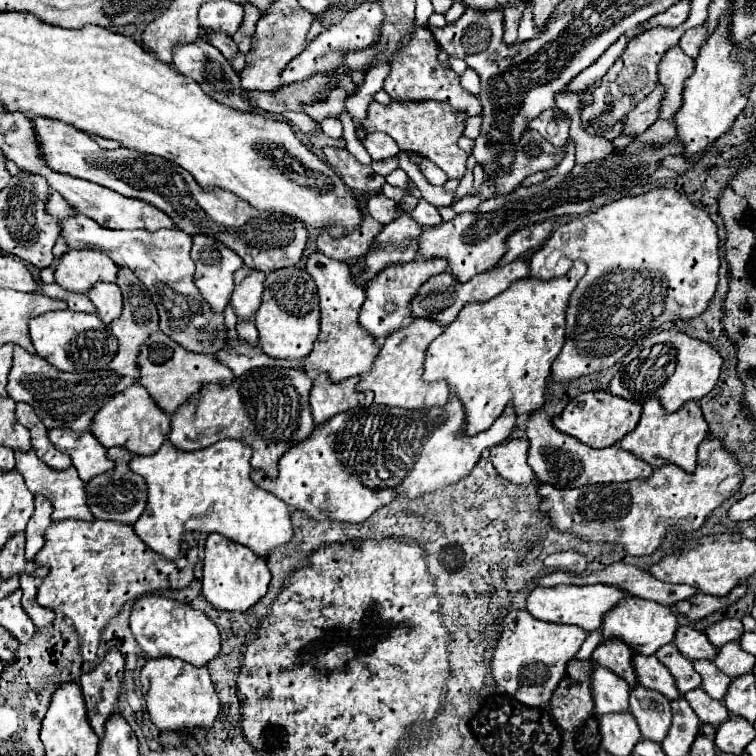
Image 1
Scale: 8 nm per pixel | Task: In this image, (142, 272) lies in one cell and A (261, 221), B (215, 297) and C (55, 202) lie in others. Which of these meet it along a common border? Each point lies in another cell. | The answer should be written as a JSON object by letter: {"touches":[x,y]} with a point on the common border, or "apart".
{"A":{"touches":[183,231]},"B":{"touches":[195,284]},"C":{"touches":[66,216]}}

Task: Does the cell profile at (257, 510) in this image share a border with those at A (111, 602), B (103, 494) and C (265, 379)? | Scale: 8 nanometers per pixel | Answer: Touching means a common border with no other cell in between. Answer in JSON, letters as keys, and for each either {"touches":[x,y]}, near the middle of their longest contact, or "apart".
{"A":{"touches":[156,551]},"B":{"touches":[145,483]},"C":{"touches":[214,443]}}

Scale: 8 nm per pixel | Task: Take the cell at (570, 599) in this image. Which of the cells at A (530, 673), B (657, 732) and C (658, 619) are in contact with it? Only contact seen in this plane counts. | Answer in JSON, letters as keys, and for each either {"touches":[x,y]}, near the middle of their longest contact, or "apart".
{"A":{"touches":[556,622]},"B":"apart","C":{"touches":[609,611]}}

